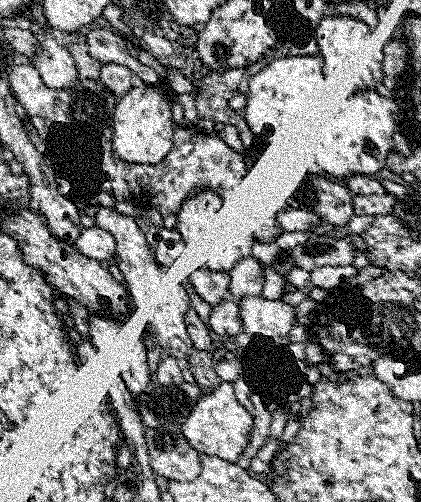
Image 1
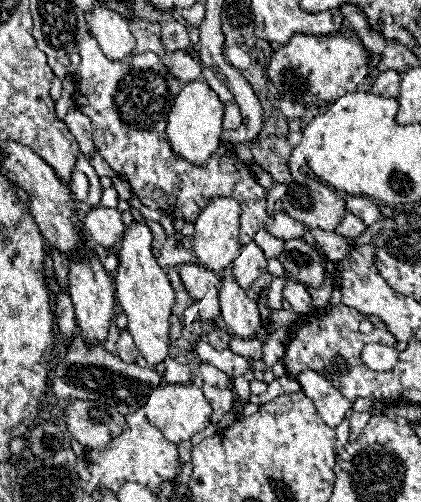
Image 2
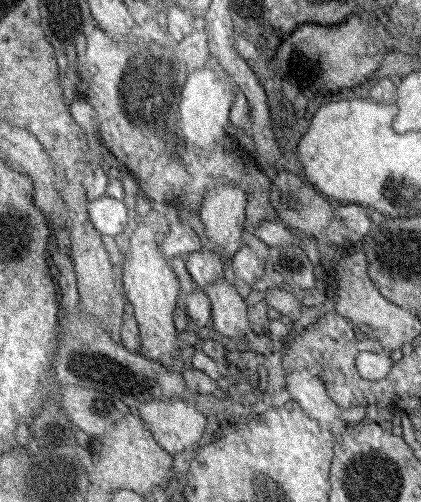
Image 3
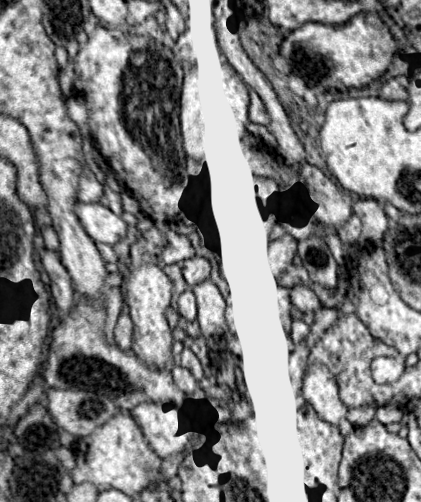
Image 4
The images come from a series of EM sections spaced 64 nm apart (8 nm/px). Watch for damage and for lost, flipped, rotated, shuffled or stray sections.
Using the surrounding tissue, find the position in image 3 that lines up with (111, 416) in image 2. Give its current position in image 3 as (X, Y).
(117, 407)

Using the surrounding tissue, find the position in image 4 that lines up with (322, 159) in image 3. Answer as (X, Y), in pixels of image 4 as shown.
(339, 154)

